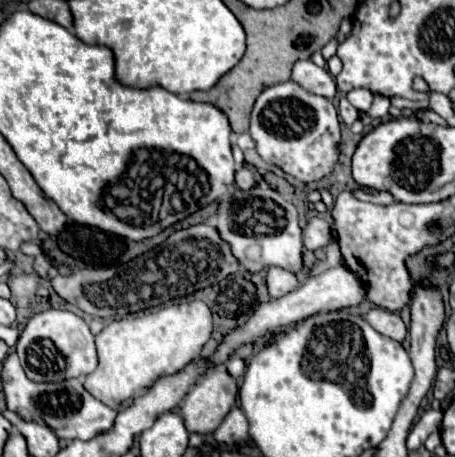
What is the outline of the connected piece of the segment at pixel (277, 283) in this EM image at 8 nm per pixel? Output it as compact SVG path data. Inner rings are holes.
M270 266L268 274L266 274L266 286L268 286L270 298L282 298L288 292L292 292L294 288L298 288L298 278L290 270Z

